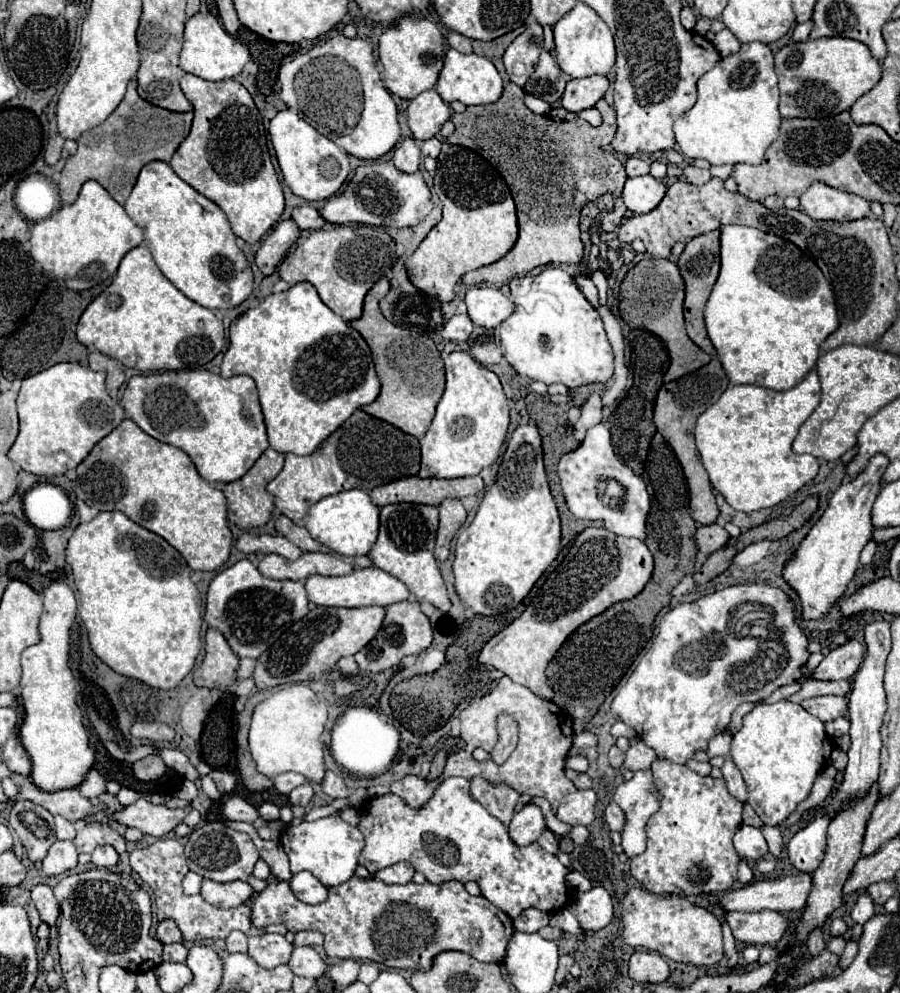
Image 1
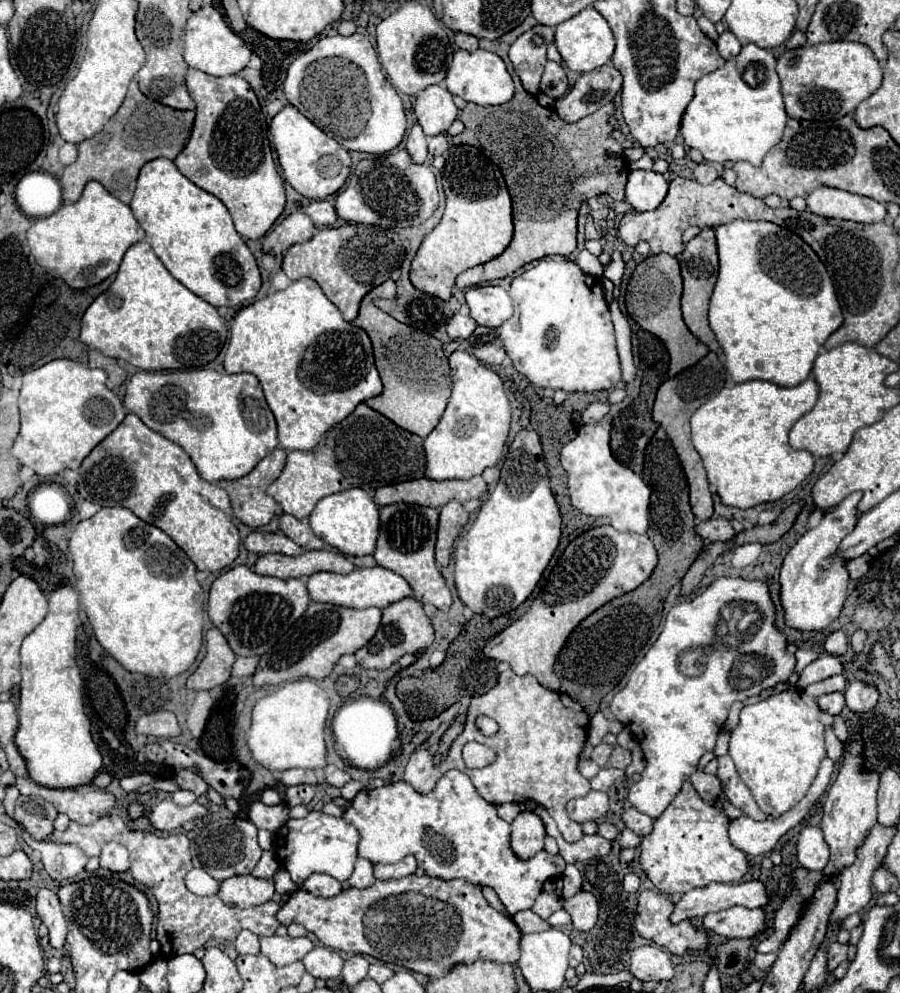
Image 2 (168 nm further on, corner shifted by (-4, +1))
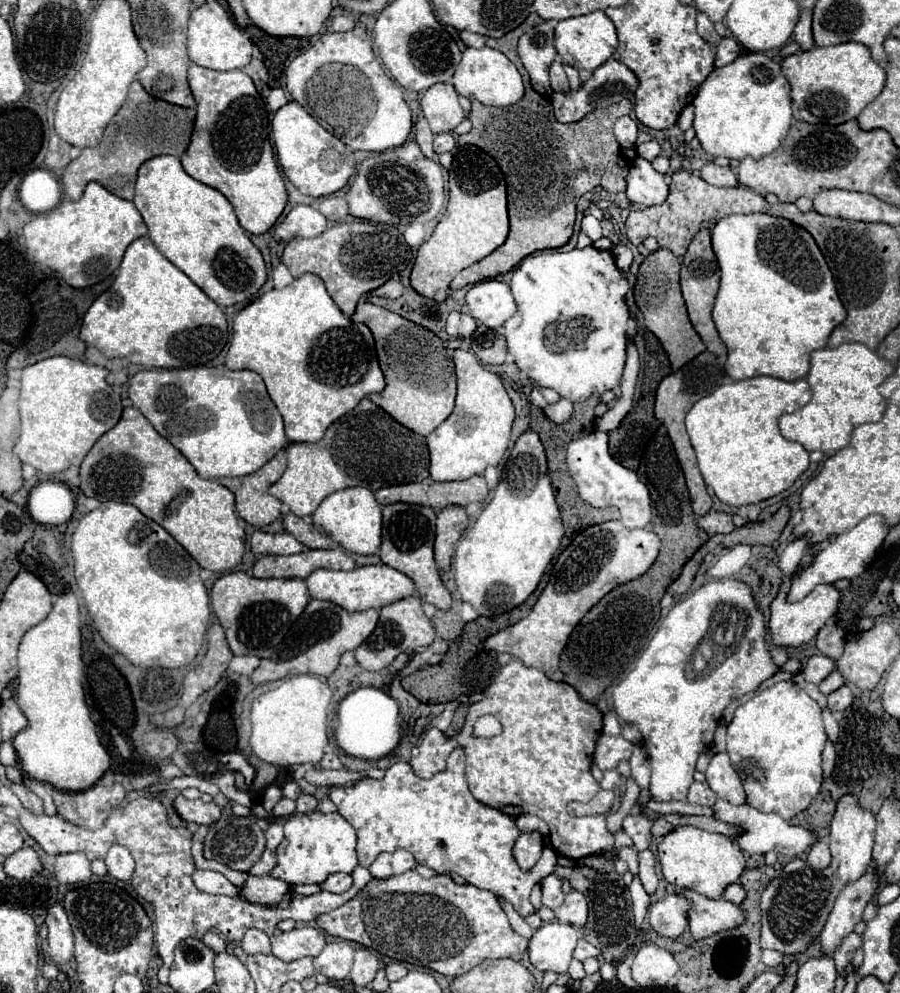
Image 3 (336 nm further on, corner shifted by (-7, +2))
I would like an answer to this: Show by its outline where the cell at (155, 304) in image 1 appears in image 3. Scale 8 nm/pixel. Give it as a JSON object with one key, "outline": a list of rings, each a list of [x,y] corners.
{"outline":[[[148,235],[136,239],[124,253],[120,273],[112,287],[104,291],[86,311],[80,329],[80,339],[94,345],[108,359],[126,357],[132,363],[148,369],[190,367],[214,359],[228,341],[228,323],[223,309],[214,303],[200,287],[196,287],[180,269],[176,269],[152,243]]]}

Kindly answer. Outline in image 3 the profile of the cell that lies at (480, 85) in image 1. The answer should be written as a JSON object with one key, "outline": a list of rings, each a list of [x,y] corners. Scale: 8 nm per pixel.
{"outline":[[[490,47],[466,49],[462,53],[462,61],[456,67],[452,79],[454,79],[454,87],[460,95],[464,95],[468,99],[478,99],[484,105],[504,107],[504,105],[516,103],[524,95],[524,85],[522,85],[520,73],[514,67],[514,63],[504,53],[490,49]]]}

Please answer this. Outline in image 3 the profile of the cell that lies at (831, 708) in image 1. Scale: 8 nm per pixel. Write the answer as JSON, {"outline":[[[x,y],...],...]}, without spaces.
{"outline":[[[848,685],[836,689],[834,693],[828,695],[828,709],[830,711],[844,711],[852,703],[852,691]]]}

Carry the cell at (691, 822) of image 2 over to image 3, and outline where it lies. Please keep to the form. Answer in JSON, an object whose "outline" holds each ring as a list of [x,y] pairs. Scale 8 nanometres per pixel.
{"outline":[[[678,825],[658,841],[658,863],[670,885],[692,889],[710,899],[722,897],[722,891],[738,881],[746,869],[746,857],[734,839],[718,833],[708,833],[692,825]]]}

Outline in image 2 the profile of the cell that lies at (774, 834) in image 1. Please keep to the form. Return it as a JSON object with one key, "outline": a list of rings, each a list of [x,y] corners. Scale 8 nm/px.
{"outline":[[[719,756],[717,758],[719,762],[719,768],[715,772],[715,776],[721,780],[721,788],[723,788],[723,794],[725,798],[743,810],[743,814],[747,814],[749,818],[753,820],[765,820],[767,816],[759,810],[759,806],[755,804],[749,788],[743,784],[743,780],[739,778],[735,766],[733,766],[733,760],[731,756]]]}

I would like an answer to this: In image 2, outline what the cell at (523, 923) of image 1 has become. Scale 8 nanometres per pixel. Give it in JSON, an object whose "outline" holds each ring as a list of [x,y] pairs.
{"outline":[[[539,894],[533,906],[533,912],[537,912],[543,920],[547,920],[555,910],[563,908],[563,898],[557,894]]]}

